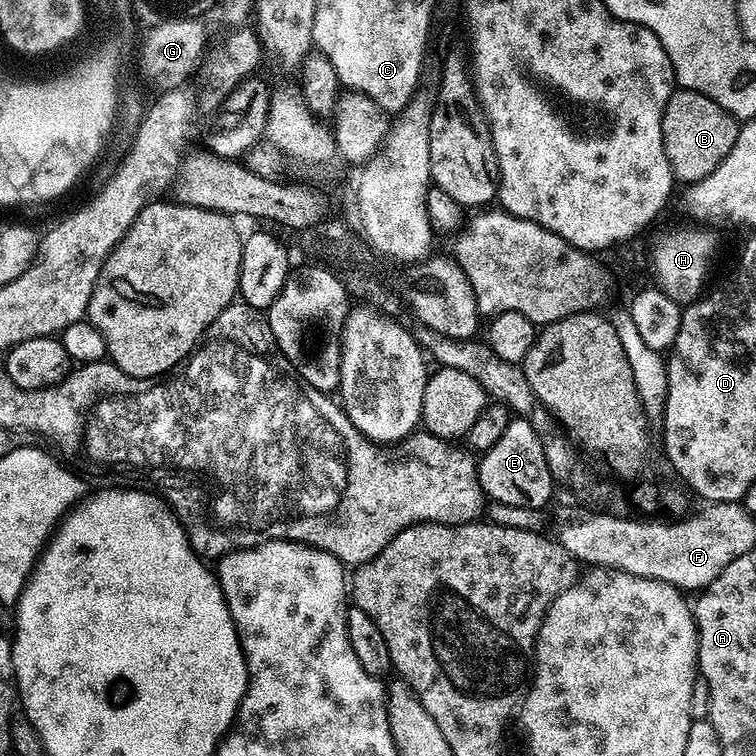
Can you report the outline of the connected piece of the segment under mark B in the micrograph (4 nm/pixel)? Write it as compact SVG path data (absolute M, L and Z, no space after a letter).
M689 88L673 91L662 114L662 142L670 170L681 185L691 186L706 178L734 150L734 142L740 133L740 124L718 102L706 98Z

